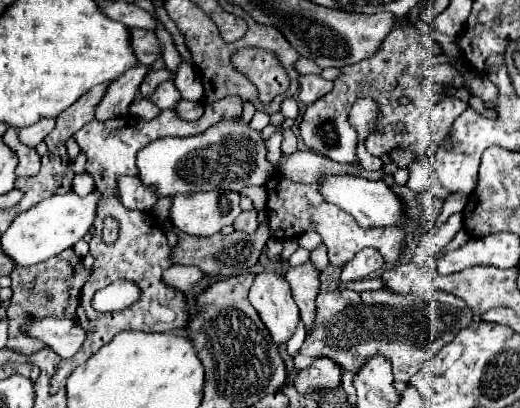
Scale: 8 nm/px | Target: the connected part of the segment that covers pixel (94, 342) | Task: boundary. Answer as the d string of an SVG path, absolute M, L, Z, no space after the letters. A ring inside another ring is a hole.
M105 196L105 204L101 204L99 212L97 212L97 220L95 220L95 234L89 242L91 246L91 254L95 258L93 264L93 274L91 278L85 282L83 286L83 296L81 296L81 306L85 310L85 316L89 320L87 330L87 340L85 344L79 348L79 352L73 358L61 360L55 376L51 378L50 390L58 391L65 387L67 376L81 364L85 364L101 346L109 344L109 340L113 340L119 332L123 330L143 330L143 332L171 332L171 330L179 330L185 328L189 314L185 308L185 298L179 290L169 288L167 284L161 284L161 272L165 268L169 268L169 244L165 234L161 232L161 228L155 228L155 222L149 214L139 212L139 210L127 210L121 200L117 200L115 196ZM111 216L119 222L119 238L109 246L101 240L101 232L103 232L103 220ZM115 280L131 280L141 288L141 296L137 302L131 304L131 308L123 310L123 312L115 312L115 314L101 314L95 312L91 308L91 298L97 290L105 288L107 284L115 282Z

